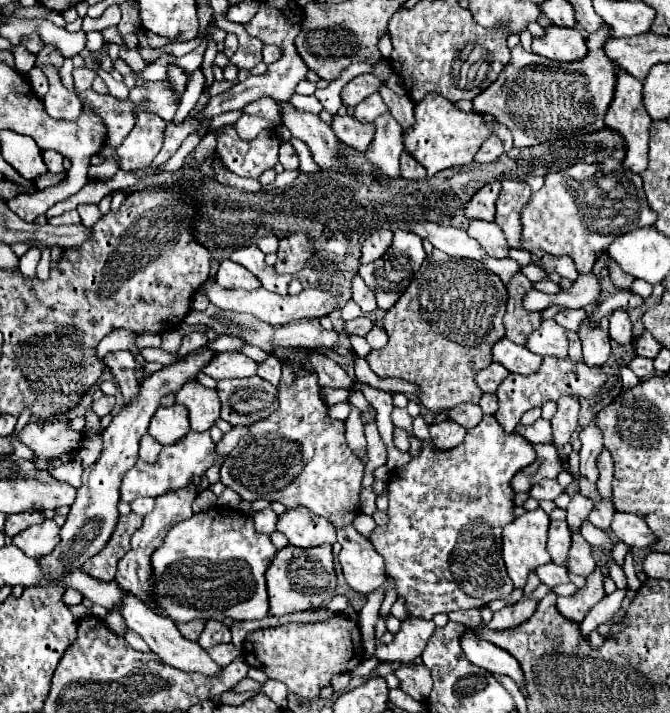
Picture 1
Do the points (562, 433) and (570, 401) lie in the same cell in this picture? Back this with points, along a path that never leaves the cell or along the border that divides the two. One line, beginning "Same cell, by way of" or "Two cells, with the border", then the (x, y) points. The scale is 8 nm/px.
Same cell, by way of (563, 409)

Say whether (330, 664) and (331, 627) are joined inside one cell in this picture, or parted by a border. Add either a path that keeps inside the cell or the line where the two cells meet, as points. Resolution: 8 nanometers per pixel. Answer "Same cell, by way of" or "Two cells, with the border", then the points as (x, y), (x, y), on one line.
Same cell, by way of (332, 659)

